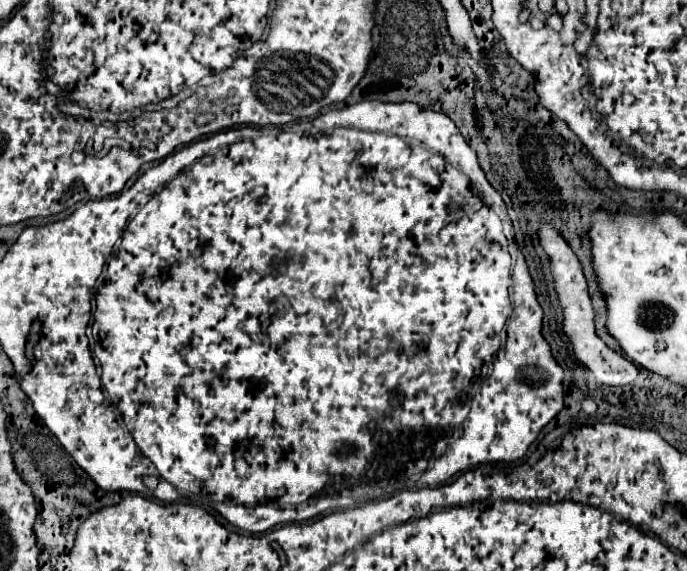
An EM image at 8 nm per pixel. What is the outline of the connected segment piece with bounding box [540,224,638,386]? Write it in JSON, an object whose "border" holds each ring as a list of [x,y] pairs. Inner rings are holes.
{"border":[[[548,224],[540,228],[540,244],[544,246],[544,252],[552,260],[552,272],[554,272],[554,278],[556,278],[556,292],[558,292],[560,304],[564,308],[564,332],[572,340],[576,358],[594,372],[598,382],[602,382],[606,386],[626,386],[626,384],[634,382],[636,376],[638,376],[638,366],[632,360],[628,360],[626,356],[608,348],[594,334],[594,330],[588,328],[588,326],[594,326],[594,310],[592,310],[592,304],[590,304],[590,298],[588,298],[586,278],[582,274],[578,258],[572,254],[568,244],[558,236],[558,232]]]}

